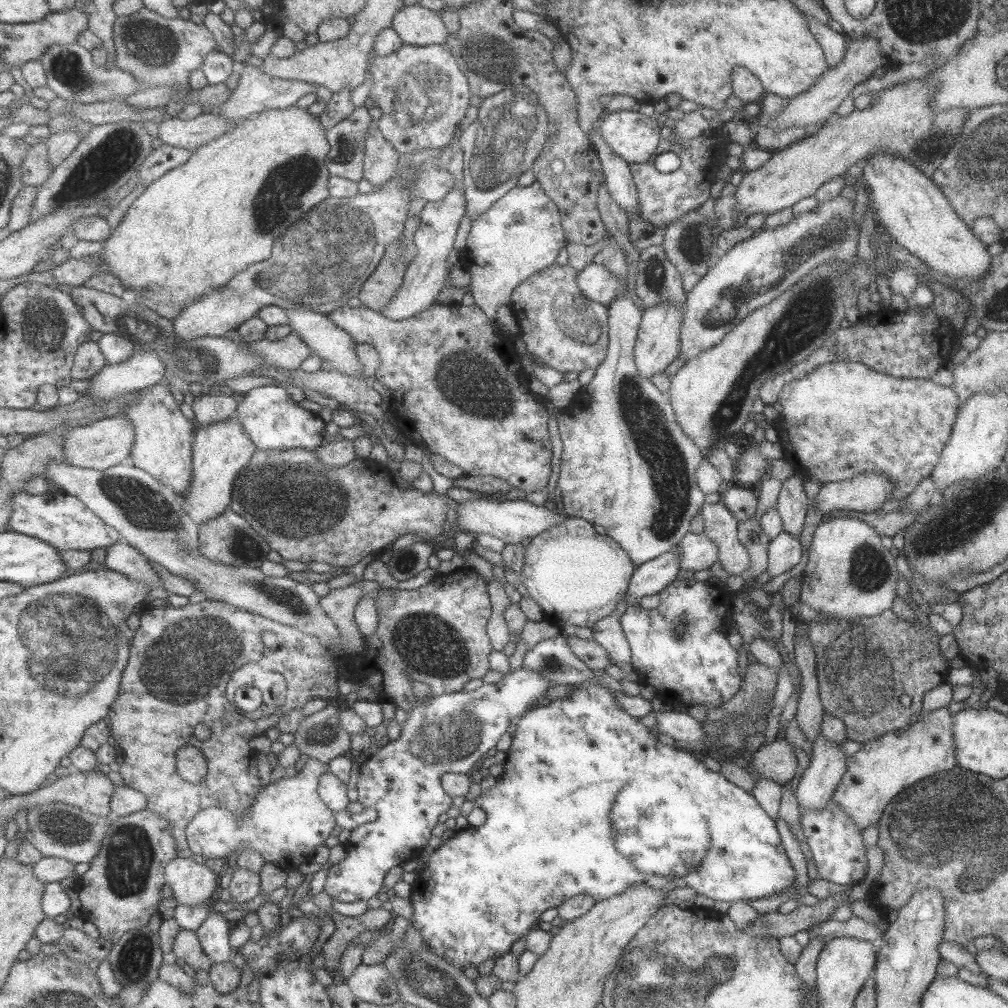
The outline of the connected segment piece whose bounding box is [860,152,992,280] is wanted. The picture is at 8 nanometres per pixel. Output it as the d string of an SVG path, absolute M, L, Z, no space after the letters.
M877 152L860 164L861 181L869 195L876 224L883 226L894 242L916 256L934 272L948 278L978 280L988 273L992 256L987 247L957 216L936 184L911 163L887 152Z

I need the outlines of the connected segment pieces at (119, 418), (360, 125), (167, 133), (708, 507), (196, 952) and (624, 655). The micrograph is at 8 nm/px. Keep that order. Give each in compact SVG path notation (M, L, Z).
M123 413L95 422L91 425L74 428L65 435L64 451L68 462L81 468L96 468L100 471L130 462L135 446L135 426Z
M355 107L342 121L324 131L330 149L323 160L331 176L353 182L362 178L364 142L368 126L373 123L367 107Z
M215 112L201 113L195 118L187 120L182 120L177 118L177 116L173 116L171 118L166 118L158 125L158 140L160 140L162 144L179 146L192 152L202 144L207 144L210 140L223 136L235 123L237 122L233 122L233 124L228 123L226 118L216 115Z
M720 502L703 504L701 516L704 520L703 533L718 548L718 562L727 574L741 575L750 567L747 549L737 538L737 519Z
M180 929L171 944L173 954L185 964L189 964L193 971L208 972L212 962L203 954L196 934L187 929Z
M607 615L596 620L590 626L594 642L606 650L615 664L630 664L630 648L623 635L620 622L615 616Z

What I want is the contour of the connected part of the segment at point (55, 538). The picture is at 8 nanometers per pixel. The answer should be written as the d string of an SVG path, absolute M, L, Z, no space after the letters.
M23 492L15 495L10 526L13 531L46 540L61 552L108 548L122 540L121 533L116 528L91 511L77 496L64 492L49 492L37 496Z

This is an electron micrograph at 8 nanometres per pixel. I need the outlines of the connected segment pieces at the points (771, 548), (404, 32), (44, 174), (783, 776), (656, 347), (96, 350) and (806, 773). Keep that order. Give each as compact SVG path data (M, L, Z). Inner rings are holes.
M781 531L768 544L768 565L766 570L772 578L784 573L801 560L800 542L796 536Z
M419 4L403 5L393 16L390 28L403 43L416 47L443 45L448 36L439 14Z
M40 141L32 145L23 163L23 180L27 185L43 186L55 173L56 168L49 162L48 143Z
M774 739L750 753L750 769L753 775L785 785L798 770L794 746L785 739Z
M671 303L644 307L633 350L633 362L641 378L650 379L651 374L664 372L667 366L678 358L683 317L684 311Z
M87 341L78 348L72 378L89 381L98 376L107 364L107 357L103 355L99 341Z
M817 733L812 742L809 764L801 772L794 792L798 804L806 809L820 809L827 801L831 801L846 772L847 761L839 743L831 742Z

